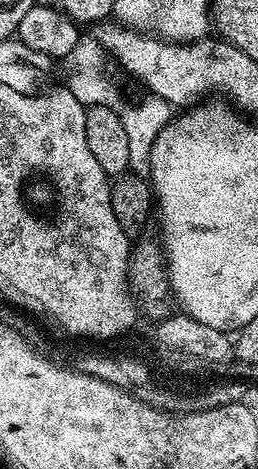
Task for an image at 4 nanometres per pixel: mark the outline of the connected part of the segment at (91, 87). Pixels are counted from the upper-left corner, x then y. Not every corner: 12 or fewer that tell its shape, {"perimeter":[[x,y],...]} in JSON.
{"perimeter":[[80,34],[67,87],[85,107],[119,111],[130,170],[148,176],[152,147],[174,118],[152,93],[125,105],[99,73],[105,51]]}

